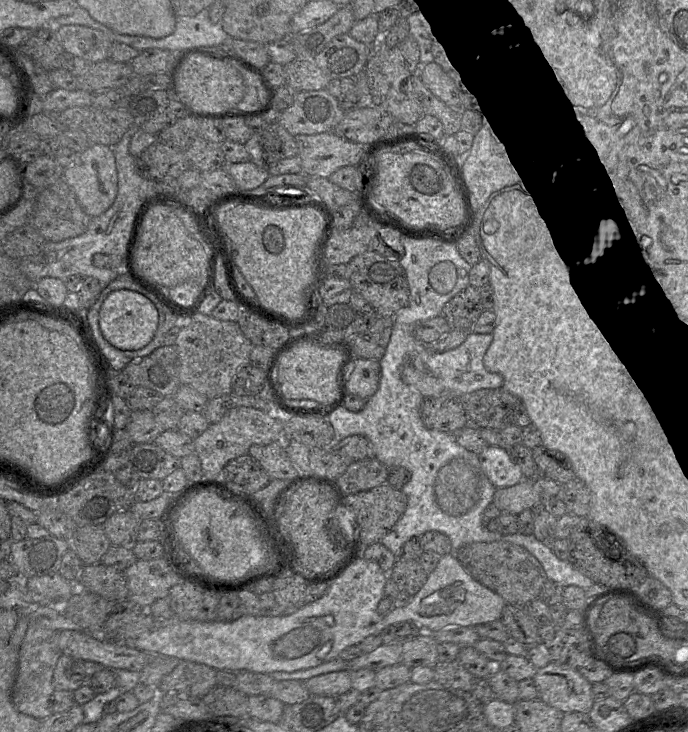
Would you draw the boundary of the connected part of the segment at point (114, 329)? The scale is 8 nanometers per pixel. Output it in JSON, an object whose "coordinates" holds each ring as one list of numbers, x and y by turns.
{"coordinates":[[121,289,110,293,99,313,99,326,103,338,121,351,136,351,147,346,154,338,159,325,159,312,145,295]]}

